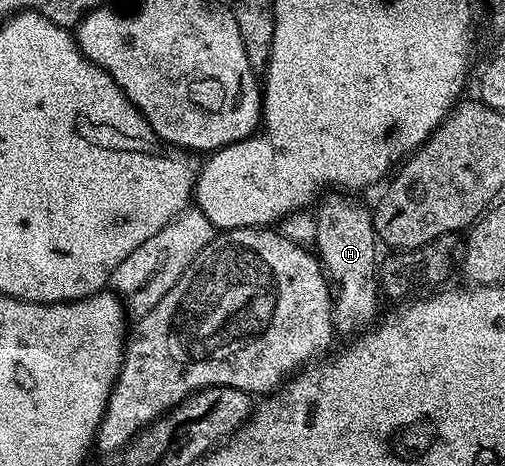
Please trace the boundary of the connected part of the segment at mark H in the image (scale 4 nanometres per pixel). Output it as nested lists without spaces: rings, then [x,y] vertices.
[[[341,192],[338,198],[329,198],[320,203],[321,211],[316,211],[317,236],[315,253],[325,267],[325,273],[333,289],[333,324],[338,335],[357,336],[370,329],[378,321],[377,294],[379,298],[379,239],[373,227],[373,210],[360,202],[360,197]]]

